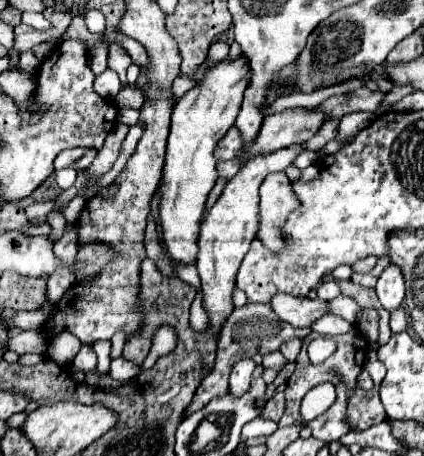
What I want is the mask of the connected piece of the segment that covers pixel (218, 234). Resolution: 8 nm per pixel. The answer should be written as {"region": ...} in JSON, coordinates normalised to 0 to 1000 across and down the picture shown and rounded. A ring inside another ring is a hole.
{"region":[[[691,316],[677,325],[663,325],[653,333],[639,333],[630,342],[611,338],[592,355],[583,355],[531,408],[507,452],[493,461],[474,513],[469,513],[469,553],[465,553],[465,596],[474,605],[474,632],[483,645],[483,680],[493,684],[493,719],[517,728],[531,697],[545,689],[550,658],[545,640],[554,632],[554,605],[568,583],[573,561],[587,548],[592,526],[606,513],[606,469],[611,469],[611,408],[625,395],[630,382],[667,377],[677,364],[691,360],[691,351],[715,333],[715,316]]]}

